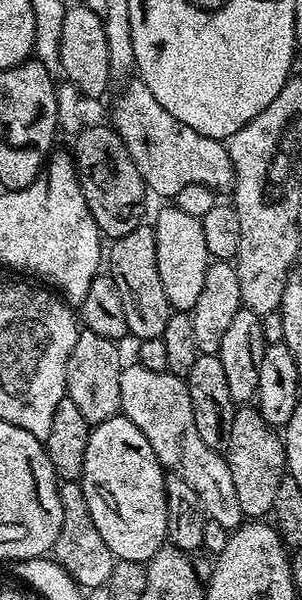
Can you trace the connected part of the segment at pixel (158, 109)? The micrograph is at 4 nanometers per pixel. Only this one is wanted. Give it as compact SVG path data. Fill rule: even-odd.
M133 79L128 90L113 99L110 124L122 143L126 143L126 151L130 151L130 159L134 159L134 167L138 167L145 186L160 197L175 198L176 193L187 185L205 185L213 191L228 191L236 180L227 144L198 135L194 127L186 127L186 123L174 119L174 115L150 95L150 87L146 87L142 80Z

